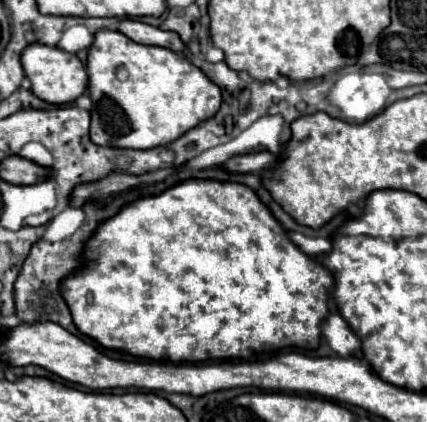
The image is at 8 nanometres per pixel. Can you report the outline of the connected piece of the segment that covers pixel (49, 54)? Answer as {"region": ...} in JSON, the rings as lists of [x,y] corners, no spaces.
{"region":[[[32,44],[22,52],[22,66],[32,82],[32,92],[50,104],[70,104],[78,100],[86,88],[88,88],[88,74],[84,64],[78,60],[78,56],[64,52],[62,48],[52,48],[44,44]]]}

